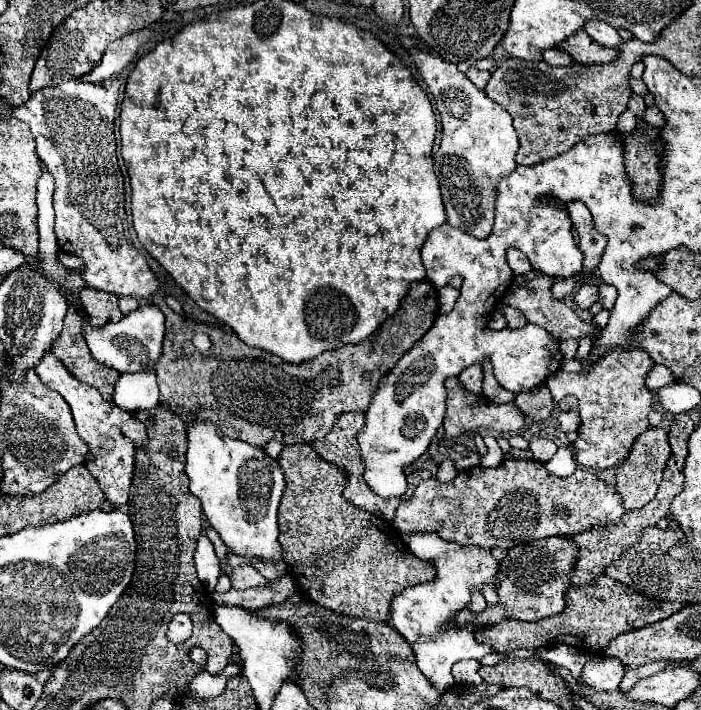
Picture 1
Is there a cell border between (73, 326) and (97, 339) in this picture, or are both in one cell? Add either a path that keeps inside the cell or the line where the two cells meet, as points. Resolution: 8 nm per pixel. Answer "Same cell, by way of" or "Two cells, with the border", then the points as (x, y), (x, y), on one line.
Two cells, with the border (85, 316), (83, 334), (91, 349), (91, 354), (99, 362), (118, 370), (120, 373)

